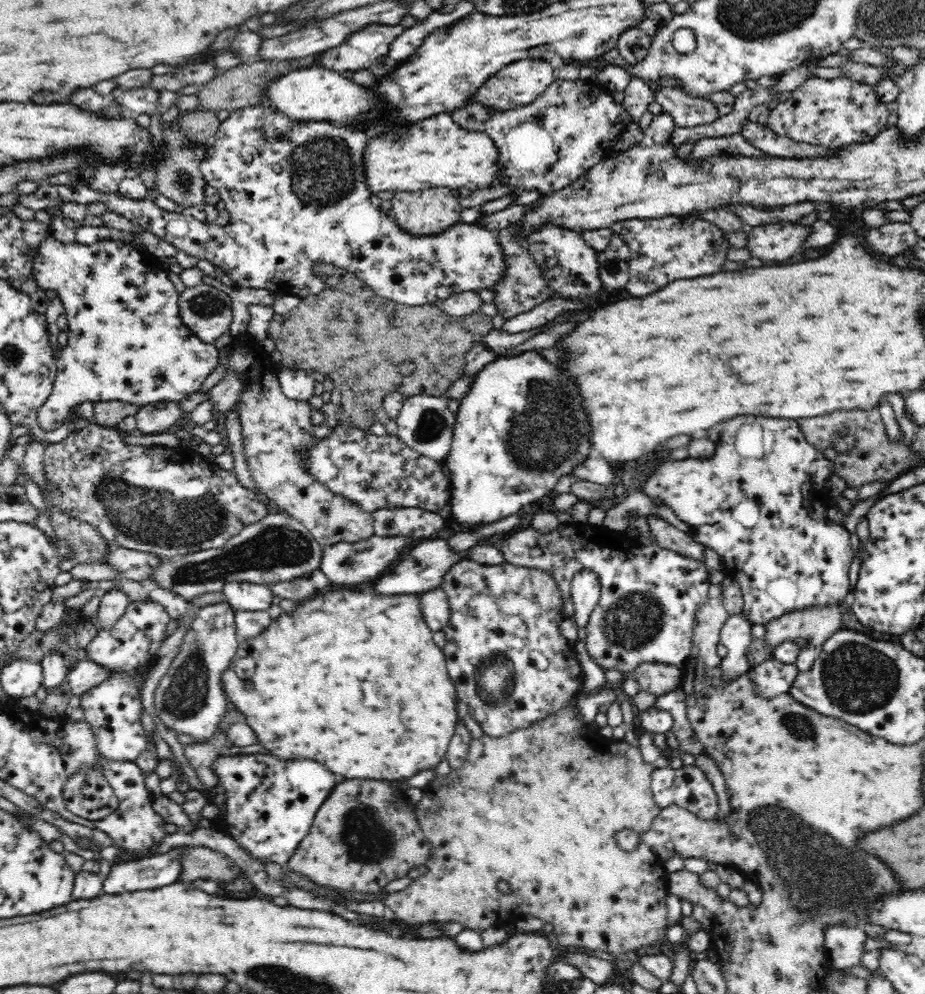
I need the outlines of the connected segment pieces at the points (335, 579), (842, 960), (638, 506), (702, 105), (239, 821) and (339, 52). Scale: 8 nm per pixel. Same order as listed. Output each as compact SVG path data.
M375 534L370 540L356 544L340 542L334 545L323 546L322 560L318 568L334 588L348 588L353 584L376 580L392 566L392 562L402 554L402 550L412 542L412 537L380 537Z
M838 925L824 929L825 947L831 968L850 968L861 965L867 939L864 928Z
M631 492L626 498L608 510L603 520L603 525L610 530L624 532L629 528L632 520L641 516L656 514L678 530L691 535L688 524L684 524L666 505L654 505L646 493Z
M660 87L655 90L655 101L672 115L678 127L702 126L717 121L722 115L715 102L708 98L694 98L676 89Z
M223 754L214 762L213 772L218 783L226 789L226 816L221 818L226 822L228 834L254 859L261 858L280 865L286 865L292 858L300 842L310 831L316 812L332 794L332 788L340 782L340 778L336 780L336 776L328 772L328 768L316 764L314 760L279 760L266 754Z
M371 24L358 32L354 31L340 46L325 51L320 65L338 73L371 70L381 59L386 58L390 44L405 29L402 25Z

